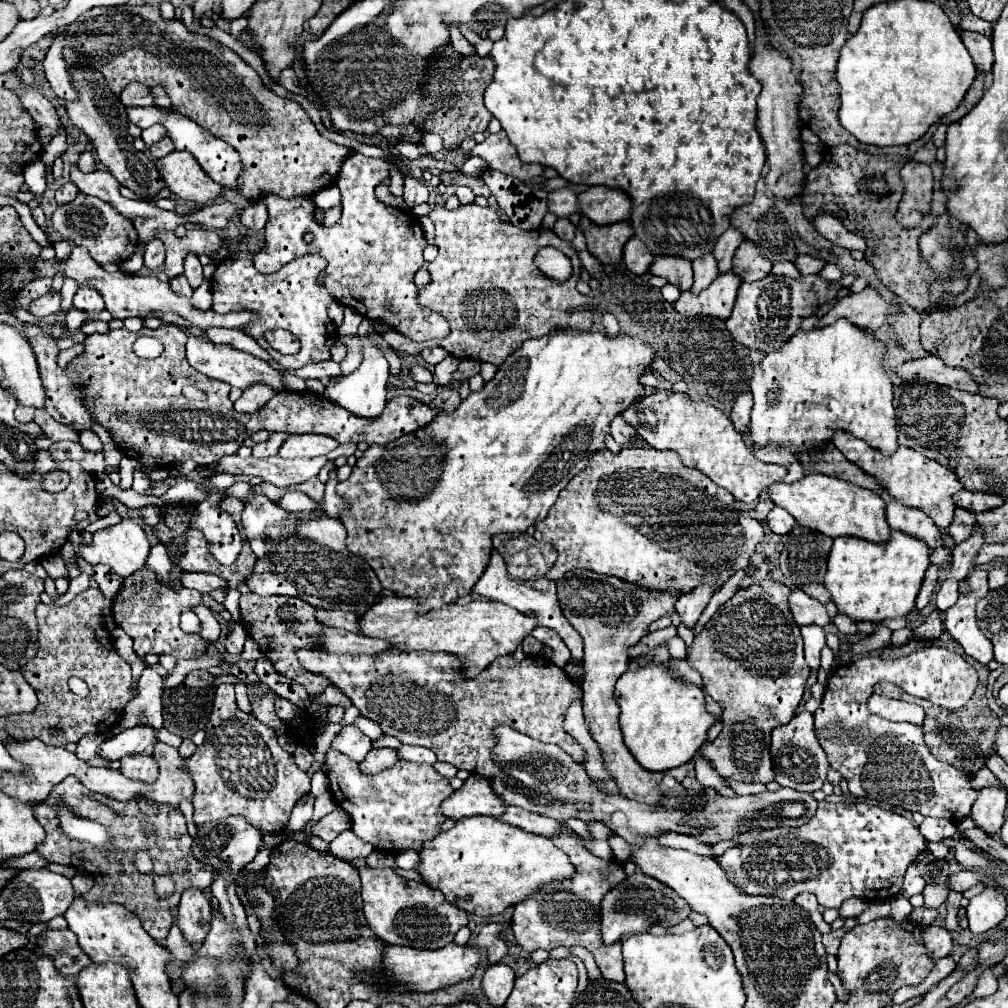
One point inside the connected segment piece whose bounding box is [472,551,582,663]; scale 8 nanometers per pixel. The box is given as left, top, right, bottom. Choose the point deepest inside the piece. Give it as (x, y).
(538, 599)

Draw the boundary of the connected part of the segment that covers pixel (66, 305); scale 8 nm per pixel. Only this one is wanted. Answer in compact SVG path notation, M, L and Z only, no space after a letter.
M64 279L64 287L62 287L62 291L60 291L60 295L62 295L62 307L60 307L60 317L56 319L56 323L58 323L64 331L68 331L68 329L66 329L66 323L64 323L64 315L70 311L72 299L74 299L76 291L78 291L78 283L76 283L74 279Z

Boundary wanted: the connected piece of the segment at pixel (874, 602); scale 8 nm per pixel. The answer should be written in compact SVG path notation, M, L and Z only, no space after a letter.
M894 531L890 541L882 543L882 545L862 541L856 537L840 537L840 539L834 539L834 545L830 549L824 585L830 591L832 601L838 607L838 613L848 615L852 621L880 623L884 619L902 617L914 609L916 595L920 591L920 585L922 585L922 575L926 573L926 569L930 565L928 555L930 555L930 549L926 547L926 543L922 543L920 539L914 539L910 535L904 535L900 531Z

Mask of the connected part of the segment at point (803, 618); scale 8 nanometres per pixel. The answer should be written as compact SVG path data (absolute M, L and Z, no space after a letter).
M792 589L788 603L790 603L790 611L792 611L792 617L794 617L796 625L820 625L820 627L826 627L830 623L826 607L822 603L818 603L816 599L808 597L800 589Z

